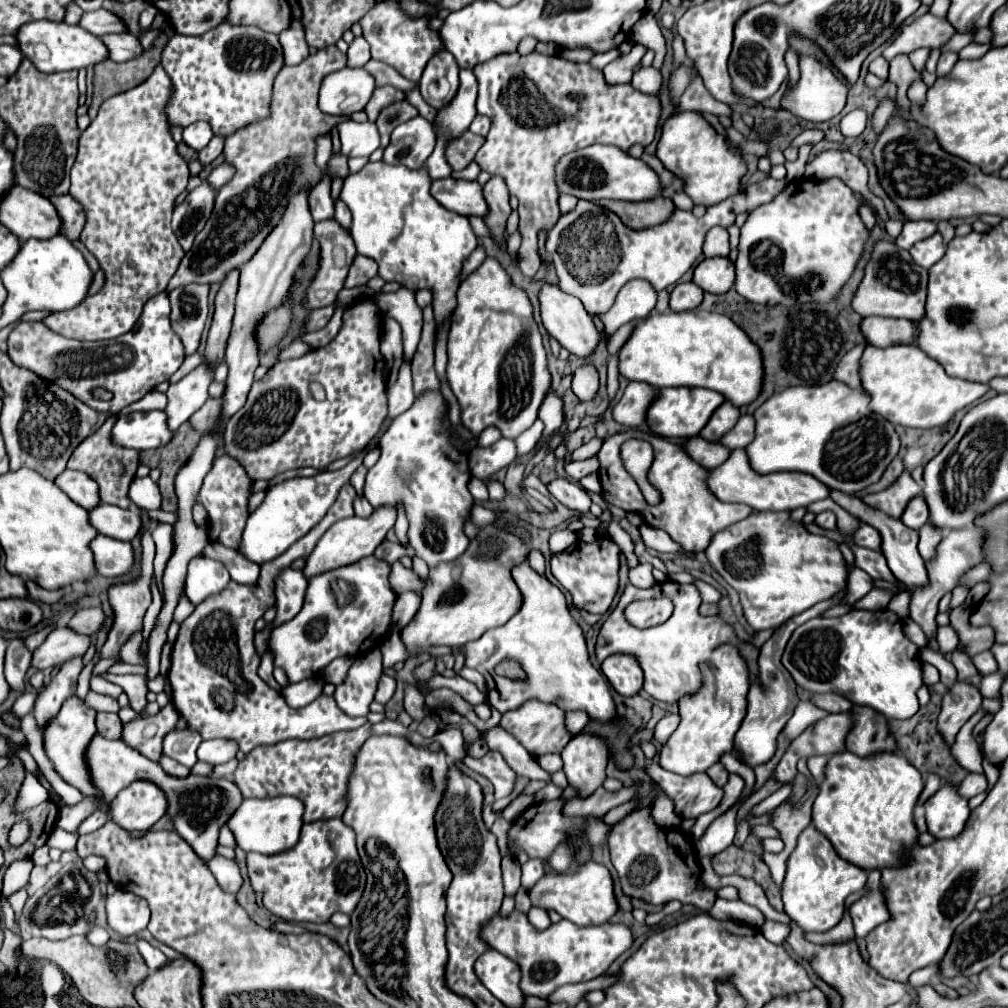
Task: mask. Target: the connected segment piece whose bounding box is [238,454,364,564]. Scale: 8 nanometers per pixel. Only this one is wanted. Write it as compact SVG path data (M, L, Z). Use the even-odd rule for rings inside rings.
M364 454L354 458L346 468L336 472L322 472L310 478L296 476L270 486L266 490L264 502L248 516L238 552L242 552L246 558L250 558L256 564L270 562L276 556L284 554L292 544L296 544L302 536L306 536L324 518L328 508L336 500L336 492L340 490L340 484L346 484L350 480L352 472L362 464L362 458Z

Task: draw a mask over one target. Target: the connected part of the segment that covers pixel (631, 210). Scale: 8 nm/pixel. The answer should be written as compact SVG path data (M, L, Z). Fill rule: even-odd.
M658 196L656 200L646 200L640 204L632 204L624 200L600 200L598 204L616 212L620 220L624 220L624 224L634 230L644 230L644 228L664 224L666 220L670 220L676 208L674 202L664 196Z

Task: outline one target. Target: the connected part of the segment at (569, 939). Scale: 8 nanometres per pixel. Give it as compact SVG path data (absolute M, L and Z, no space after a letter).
M516 910L508 918L496 916L494 920L490 920L482 928L482 938L492 938L490 946L520 966L522 992L526 992L526 996L534 994L540 998L550 996L564 984L588 982L602 976L610 968L610 964L632 946L632 932L624 924L580 928L572 922L558 922L544 932L536 932L526 914Z

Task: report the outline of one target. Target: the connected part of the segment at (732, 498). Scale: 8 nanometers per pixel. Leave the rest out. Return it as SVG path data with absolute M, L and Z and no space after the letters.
M738 448L732 450L732 456L724 462L724 466L714 468L710 472L708 488L718 500L724 502L742 502L748 504L750 508L756 510L796 510L796 508L806 508L808 504L816 500L824 500L830 496L830 488L826 484L820 484L814 476L808 476L804 472L772 472L772 474L756 474L752 466L748 464L746 450Z

